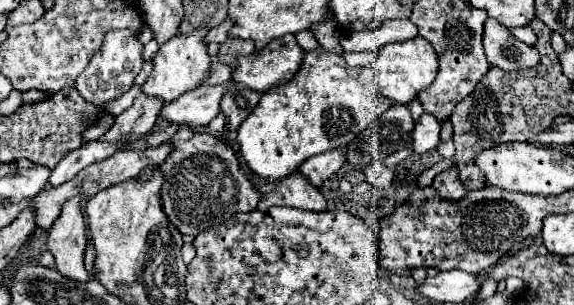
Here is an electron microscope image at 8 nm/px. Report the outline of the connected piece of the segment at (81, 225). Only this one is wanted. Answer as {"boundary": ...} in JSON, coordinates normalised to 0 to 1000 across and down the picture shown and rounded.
{"boundary":[[[153,646],[122,652],[108,685],[108,705],[84,757],[84,816],[98,849],[98,889],[132,928],[153,928],[157,895],[146,882],[146,803],[150,803],[150,725],[143,711],[143,672]]]}

